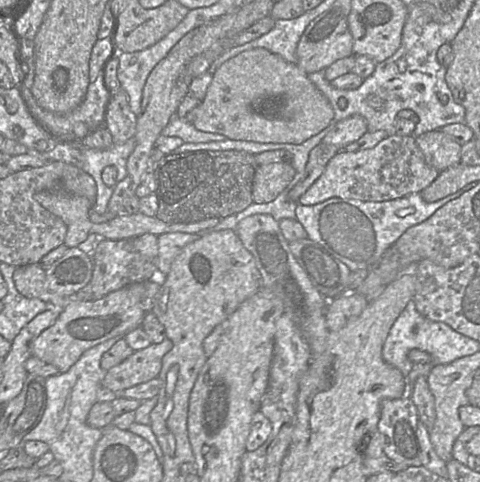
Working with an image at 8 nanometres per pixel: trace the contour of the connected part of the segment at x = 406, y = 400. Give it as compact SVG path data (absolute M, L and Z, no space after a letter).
M409 395L381 402L377 430L383 435L386 456L402 465L422 465L419 420L417 407Z

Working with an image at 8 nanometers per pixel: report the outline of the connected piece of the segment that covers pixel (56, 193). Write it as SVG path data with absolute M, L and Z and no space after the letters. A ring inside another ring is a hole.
M50 189L36 193L35 200L66 224L67 233L63 243L66 247L78 247L87 239L92 226L89 218L92 204L86 197L64 189Z

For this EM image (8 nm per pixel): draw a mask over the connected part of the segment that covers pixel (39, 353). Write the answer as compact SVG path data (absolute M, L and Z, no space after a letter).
M137 282L99 300L72 301L55 323L30 344L32 356L55 366L60 373L67 372L86 350L111 338L124 337L130 331L141 327L146 314L142 308L144 293L145 282Z

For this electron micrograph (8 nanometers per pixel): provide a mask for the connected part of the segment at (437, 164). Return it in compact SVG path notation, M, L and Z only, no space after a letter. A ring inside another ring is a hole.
M433 130L415 138L428 165L439 172L461 162L461 145L441 130Z

